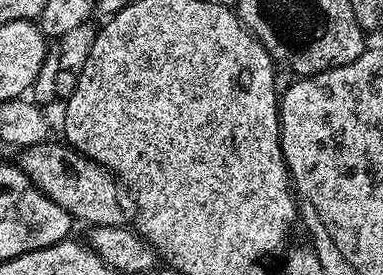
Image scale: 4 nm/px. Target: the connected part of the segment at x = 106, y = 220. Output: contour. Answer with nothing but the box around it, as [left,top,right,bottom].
[19,143,127,226]

